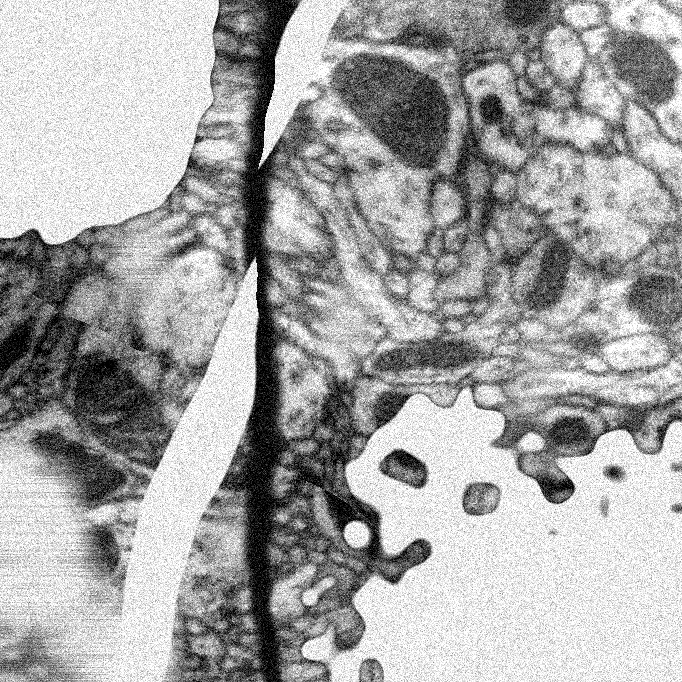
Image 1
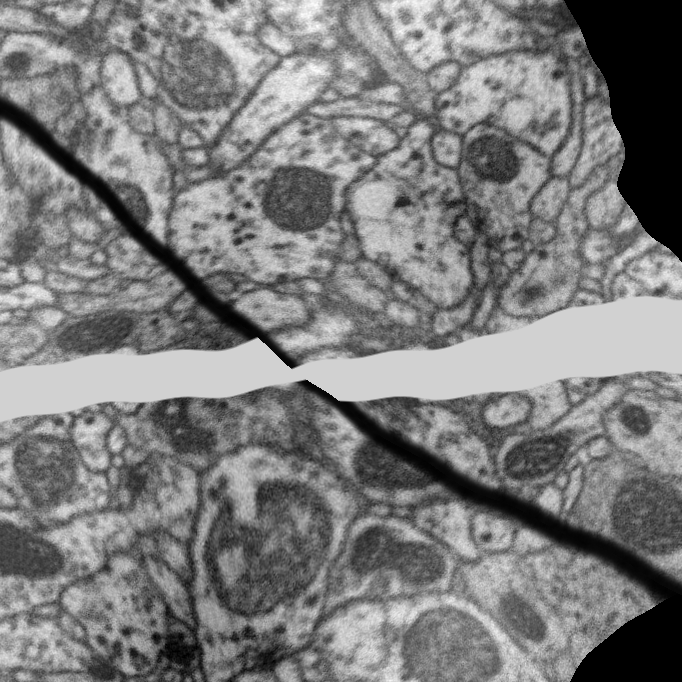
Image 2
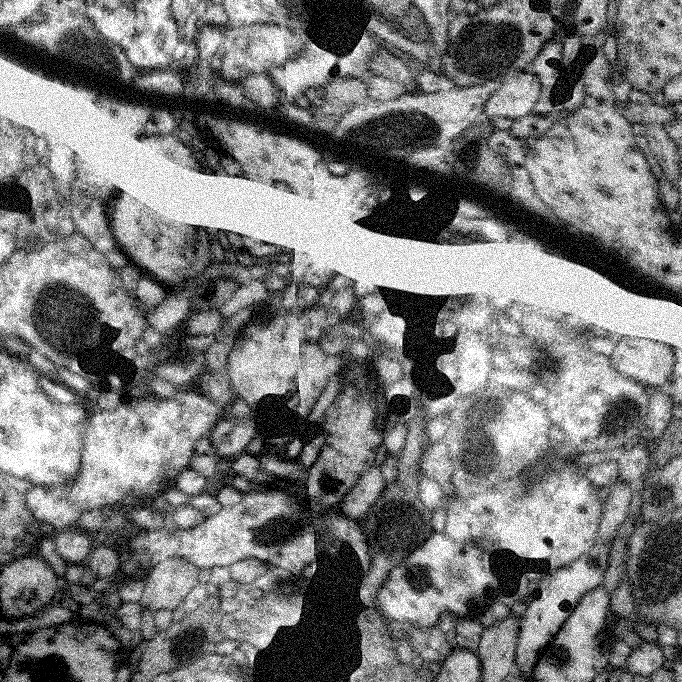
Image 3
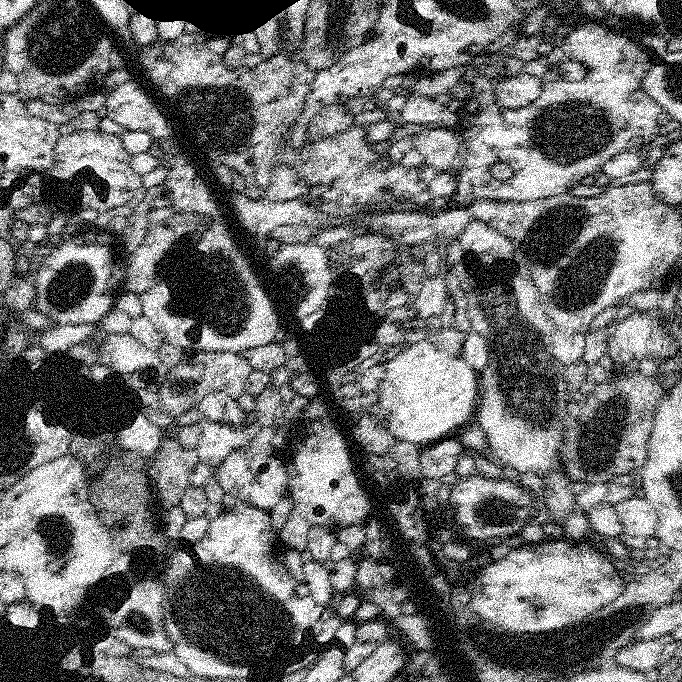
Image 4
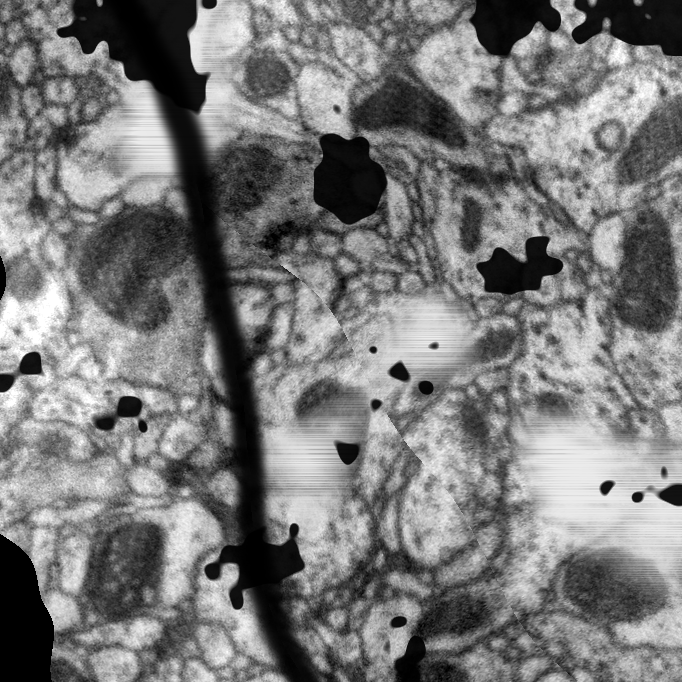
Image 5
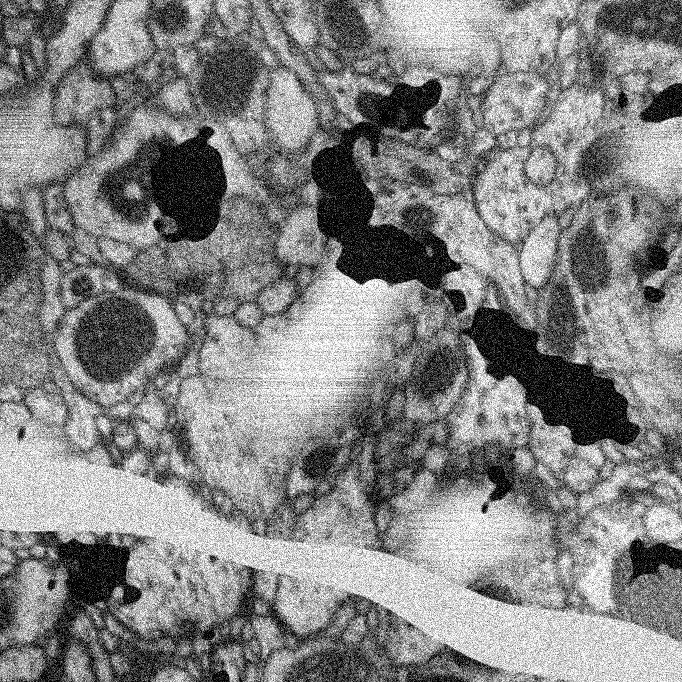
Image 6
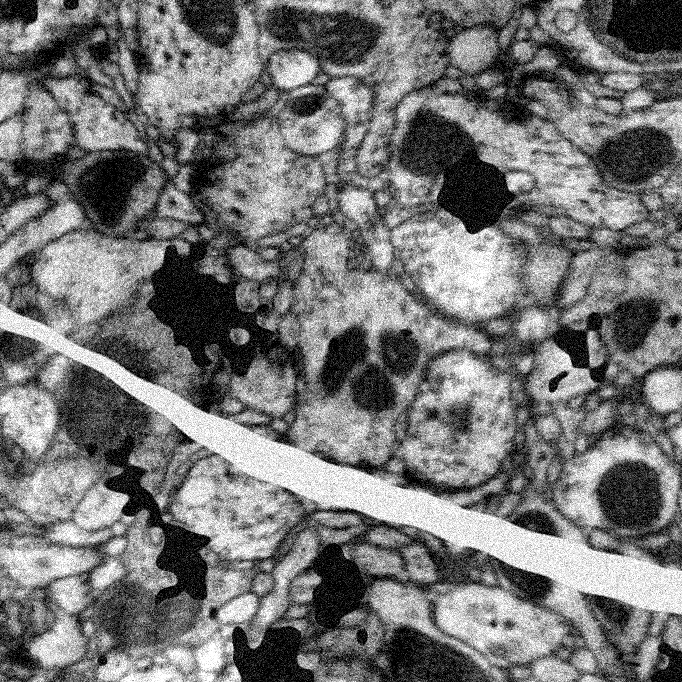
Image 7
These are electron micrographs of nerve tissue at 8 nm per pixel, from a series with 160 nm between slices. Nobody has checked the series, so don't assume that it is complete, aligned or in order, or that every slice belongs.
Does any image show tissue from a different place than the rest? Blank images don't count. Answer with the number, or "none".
2

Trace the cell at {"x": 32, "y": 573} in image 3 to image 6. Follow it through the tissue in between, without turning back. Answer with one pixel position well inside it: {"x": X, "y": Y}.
{"x": 25, "y": 665}

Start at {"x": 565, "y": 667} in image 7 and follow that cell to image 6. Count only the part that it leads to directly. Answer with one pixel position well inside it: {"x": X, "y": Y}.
{"x": 78, "y": 665}

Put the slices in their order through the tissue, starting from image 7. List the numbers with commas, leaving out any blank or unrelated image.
7, 5, 6, 4, 1, 3

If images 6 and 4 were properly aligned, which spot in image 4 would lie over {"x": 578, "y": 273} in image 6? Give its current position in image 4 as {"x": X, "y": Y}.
{"x": 231, "y": 134}

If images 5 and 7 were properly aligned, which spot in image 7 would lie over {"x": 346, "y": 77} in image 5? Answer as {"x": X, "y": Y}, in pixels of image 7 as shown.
{"x": 60, "y": 226}

